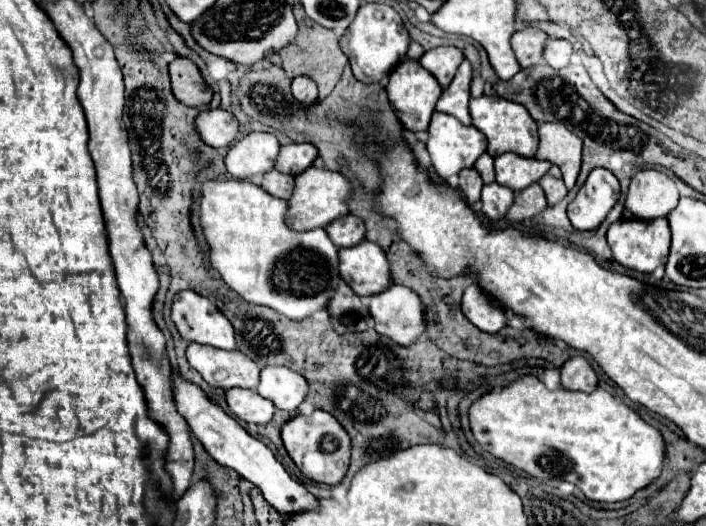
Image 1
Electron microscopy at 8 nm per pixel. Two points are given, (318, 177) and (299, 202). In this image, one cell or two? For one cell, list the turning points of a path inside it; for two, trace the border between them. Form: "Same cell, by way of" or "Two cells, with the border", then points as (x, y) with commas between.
Same cell, by way of (303, 190)

